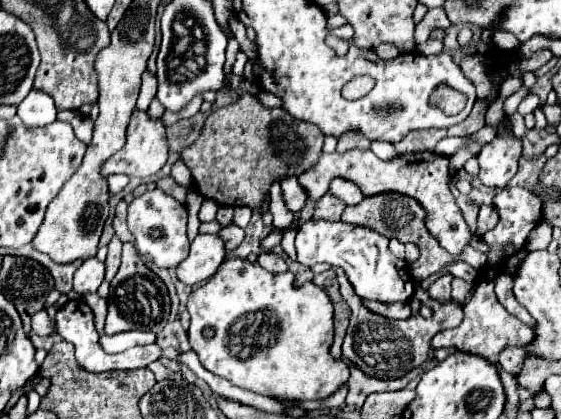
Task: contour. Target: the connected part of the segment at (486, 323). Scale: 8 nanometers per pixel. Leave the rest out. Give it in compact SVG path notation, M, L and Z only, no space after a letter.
M484 276L478 282L472 300L468 304L464 304L462 324L456 328L438 332L432 338L431 347L434 350L436 348L456 348L460 352L472 352L472 354L480 354L484 358L494 360L496 354L500 354L500 350L504 350L504 346L510 346L510 344L522 346L528 342L532 342L532 328L506 312L506 308L498 302L498 298L494 294L494 278L488 276L488 280L486 280L486 276Z

